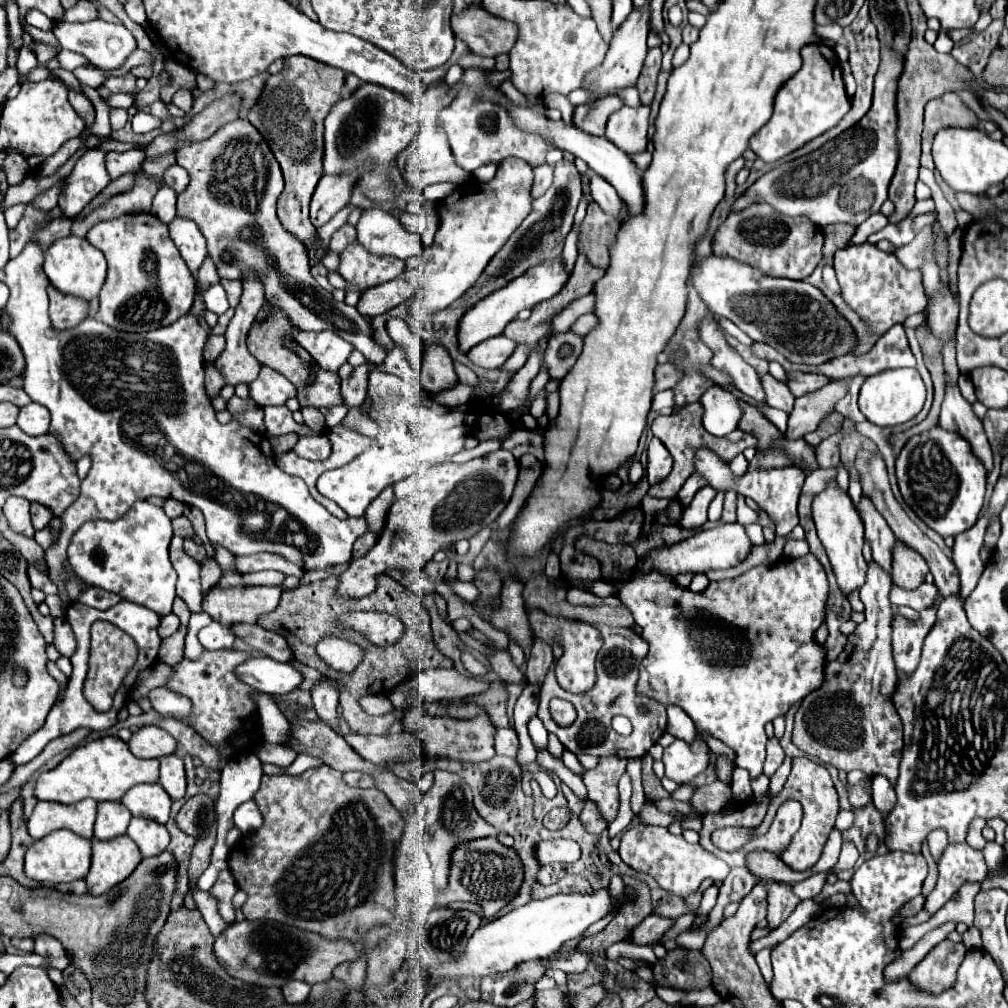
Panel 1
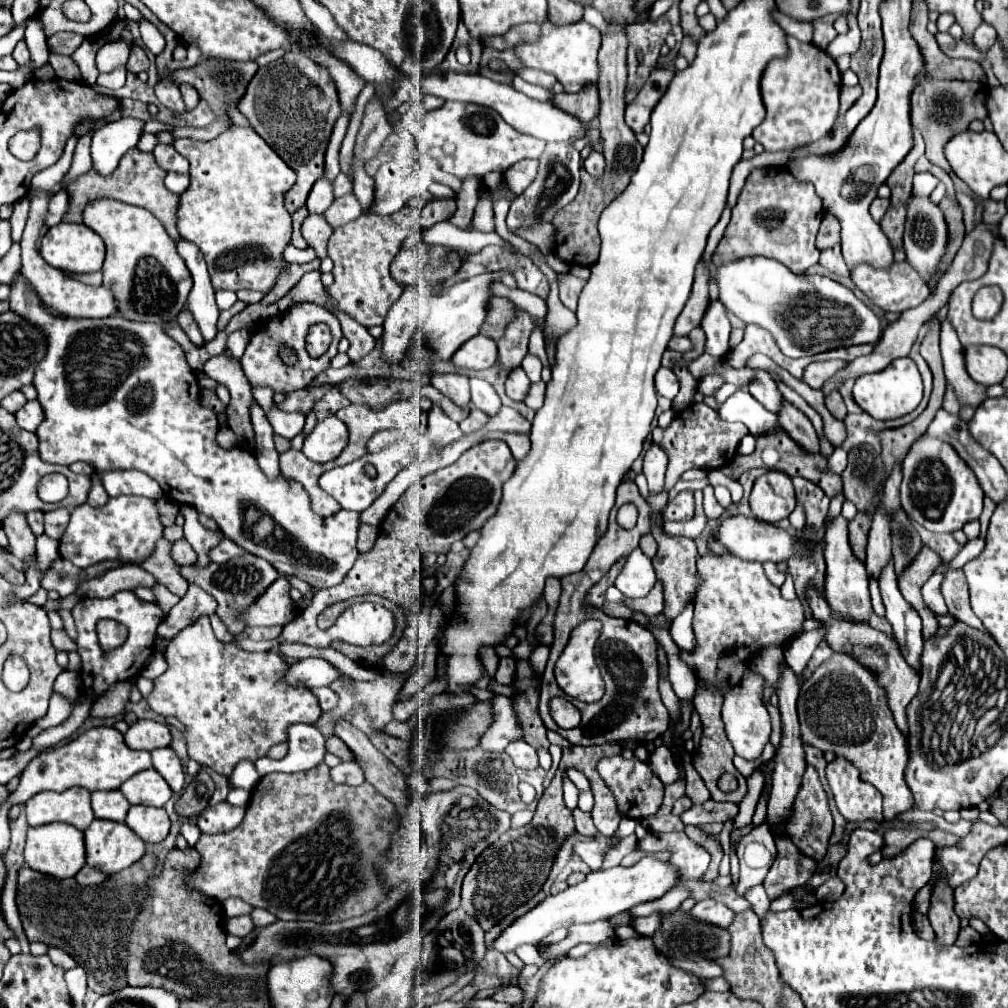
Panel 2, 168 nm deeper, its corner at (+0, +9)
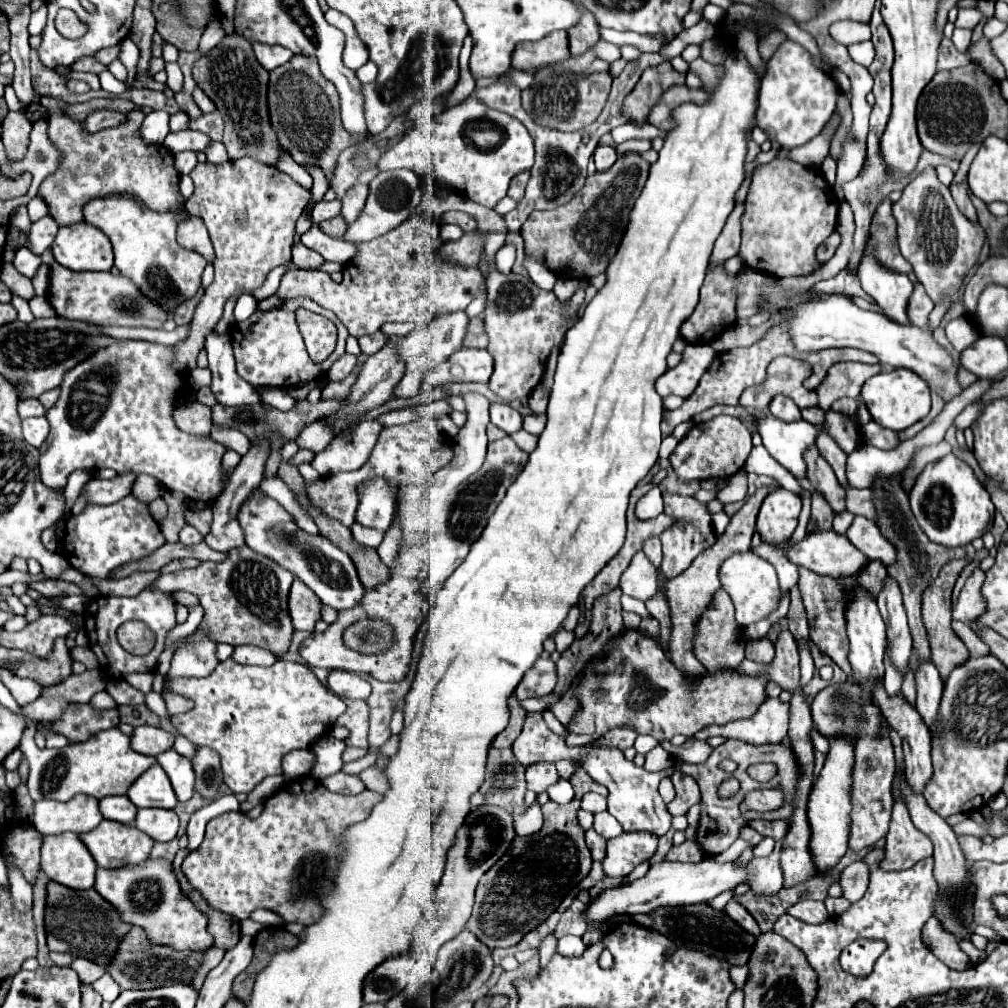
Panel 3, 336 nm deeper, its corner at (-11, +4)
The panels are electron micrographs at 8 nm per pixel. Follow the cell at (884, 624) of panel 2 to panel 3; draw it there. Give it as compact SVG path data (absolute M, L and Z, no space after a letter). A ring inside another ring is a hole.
M908 663L908 673L903 678L901 691L903 692L909 703L916 707L916 683L915 675L910 669L910 664Z

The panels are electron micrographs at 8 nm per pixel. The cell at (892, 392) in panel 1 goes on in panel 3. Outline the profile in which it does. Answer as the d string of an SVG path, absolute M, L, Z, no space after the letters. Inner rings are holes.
M894 369L890 373L880 373L880 375L870 377L862 387L862 399L864 399L872 419L878 425L888 427L892 431L908 429L916 421L924 419L930 411L930 389L910 369Z

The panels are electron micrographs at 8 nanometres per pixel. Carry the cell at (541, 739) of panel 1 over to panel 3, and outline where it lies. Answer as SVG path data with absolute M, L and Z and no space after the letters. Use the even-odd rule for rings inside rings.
M560 779L556 785L552 785L548 791L548 797L550 797L550 801L554 801L554 803L558 803L558 805L566 805L566 803L570 803L572 799L574 799L574 789L572 789L572 785L566 781L566 779Z

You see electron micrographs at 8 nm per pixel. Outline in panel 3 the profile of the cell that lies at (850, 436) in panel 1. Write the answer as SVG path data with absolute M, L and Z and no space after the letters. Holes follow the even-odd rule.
M890 477L878 479L870 489L874 493L874 505L876 505L876 513L878 513L878 529L896 547L896 553L898 553L898 563L888 567L888 575L898 581L900 591L902 591L902 603L904 603L904 609L908 613L908 625L910 625L910 633L912 633L912 639L914 639L910 669L912 669L912 673L916 673L918 665L922 661L930 659L928 637L926 637L926 629L924 629L924 623L922 623L922 615L920 615L922 593L938 577L942 565L946 565L952 559L966 557L966 551L960 549L960 547L952 549L952 547L936 545L926 537L926 533L918 527L918 523L916 523L916 519L910 511L908 495L898 485L898 479L890 479Z

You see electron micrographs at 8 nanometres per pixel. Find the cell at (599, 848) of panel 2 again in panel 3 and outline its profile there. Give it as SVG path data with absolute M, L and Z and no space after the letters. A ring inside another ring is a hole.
M624 833L608 841L604 871L608 877L626 877L636 865L650 861L658 849L658 837L650 833Z

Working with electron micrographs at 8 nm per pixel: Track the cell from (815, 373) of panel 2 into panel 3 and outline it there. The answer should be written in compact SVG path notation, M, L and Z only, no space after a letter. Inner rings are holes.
M836 363L830 367L824 383L816 389L818 407L828 411L830 405L840 397L858 397L866 379L878 375L882 365L866 363Z

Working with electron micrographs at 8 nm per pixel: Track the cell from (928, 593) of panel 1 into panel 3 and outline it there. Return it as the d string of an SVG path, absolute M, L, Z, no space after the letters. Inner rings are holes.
M974 569L974 573L968 577L968 581L958 597L958 603L952 609L952 619L970 623L986 613L986 599L982 599L984 577L986 575L982 569Z

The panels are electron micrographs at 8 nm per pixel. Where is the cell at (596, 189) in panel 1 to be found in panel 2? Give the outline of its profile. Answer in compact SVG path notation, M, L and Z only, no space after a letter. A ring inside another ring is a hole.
M591 152L587 158L585 158L585 170L591 174L591 176L603 176L603 170L605 170L605 158L601 152Z

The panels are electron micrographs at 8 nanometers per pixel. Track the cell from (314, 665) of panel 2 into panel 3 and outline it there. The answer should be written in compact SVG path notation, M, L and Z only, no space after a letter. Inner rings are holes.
M332 671L328 677L328 687L338 695L338 697L350 697L350 699L368 699L370 697L370 683L364 681L356 673L348 671Z

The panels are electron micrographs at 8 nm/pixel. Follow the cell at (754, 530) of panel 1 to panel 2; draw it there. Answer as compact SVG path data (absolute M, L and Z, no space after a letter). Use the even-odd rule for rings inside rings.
M770 561L764 562L763 568L767 578L769 578L775 586L780 588L785 582L785 574L777 569L775 563Z

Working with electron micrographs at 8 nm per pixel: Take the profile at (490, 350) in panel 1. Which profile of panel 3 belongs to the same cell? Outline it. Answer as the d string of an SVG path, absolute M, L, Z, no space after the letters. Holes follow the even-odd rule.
M460 349L446 363L426 375L432 387L446 383L486 383L492 375L492 357L486 349Z

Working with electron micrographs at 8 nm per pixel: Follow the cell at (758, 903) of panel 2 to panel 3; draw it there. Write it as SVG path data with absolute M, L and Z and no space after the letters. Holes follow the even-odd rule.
M778 841L774 851L764 857L764 859L752 859L750 861L750 869L752 869L752 889L762 895L770 895L778 889L782 889L784 879L782 879L782 871L780 871L780 851L782 851L782 843Z

